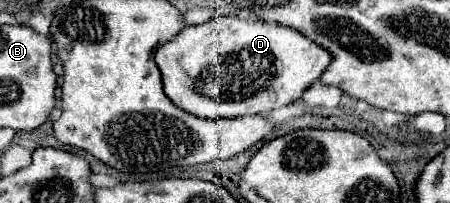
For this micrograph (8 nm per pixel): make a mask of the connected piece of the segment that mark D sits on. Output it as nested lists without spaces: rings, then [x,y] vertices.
[[[219,16],[205,24],[183,28],[177,36],[157,48],[155,62],[161,70],[163,92],[175,106],[197,118],[239,118],[265,114],[299,100],[301,94],[329,66],[329,56],[331,54],[327,50],[323,50],[297,30],[267,22],[247,22],[239,18]]]

